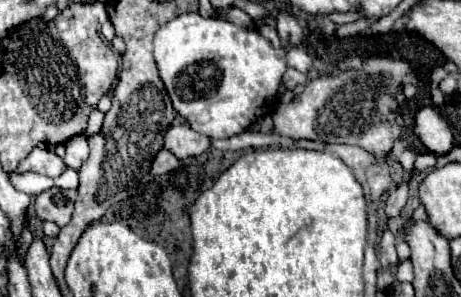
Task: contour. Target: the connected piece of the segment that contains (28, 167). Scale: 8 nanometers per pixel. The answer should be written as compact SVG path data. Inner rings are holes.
M34 148L20 164L18 164L18 174L24 172L38 172L44 176L60 176L66 170L66 162L56 154L50 152L48 148Z

